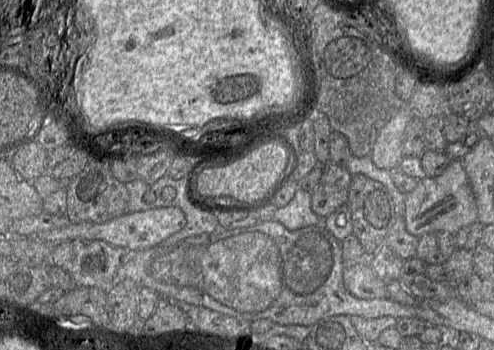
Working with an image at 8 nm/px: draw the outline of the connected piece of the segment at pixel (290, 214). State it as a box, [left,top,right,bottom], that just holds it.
[273,188,324,231]

